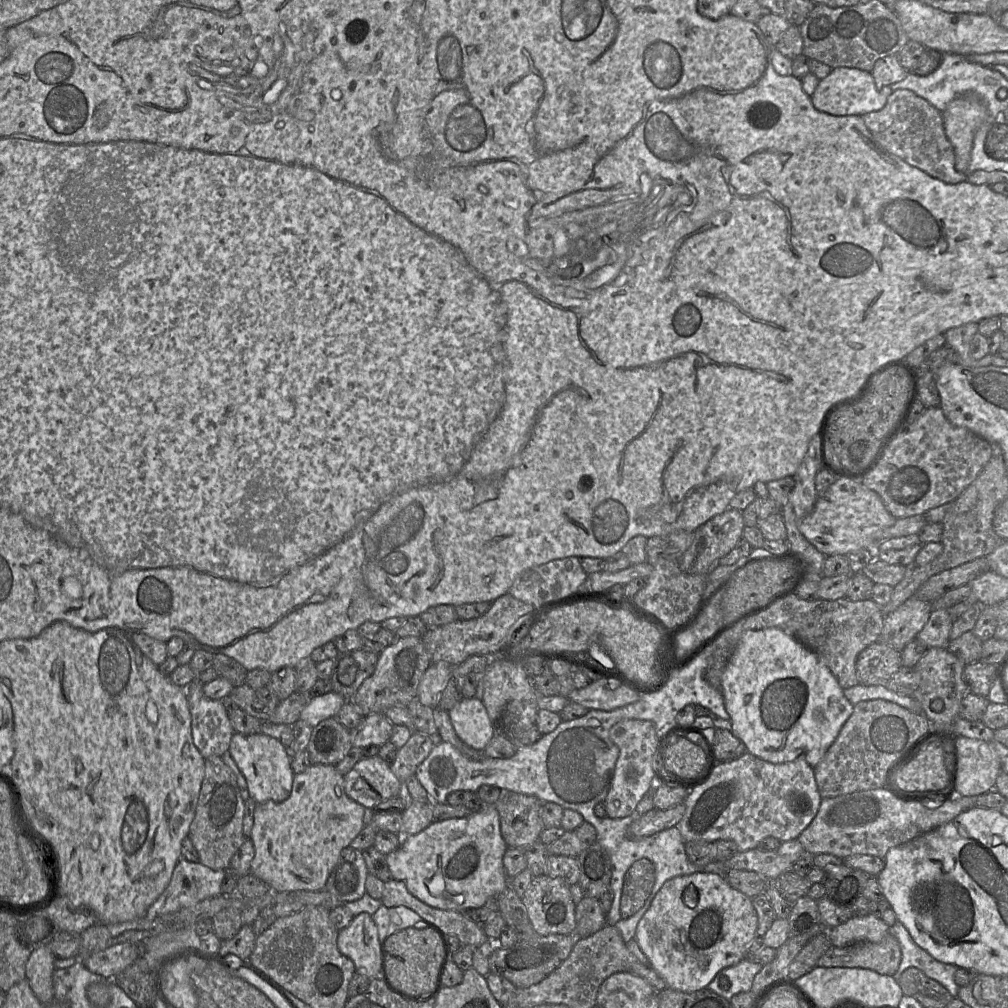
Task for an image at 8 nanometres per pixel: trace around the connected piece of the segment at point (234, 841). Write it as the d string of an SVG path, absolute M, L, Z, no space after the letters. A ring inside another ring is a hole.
M204 758L204 777L187 835L198 852L201 864L212 870L225 870L229 867L233 854L246 839L242 832L244 804L236 776L222 758Z

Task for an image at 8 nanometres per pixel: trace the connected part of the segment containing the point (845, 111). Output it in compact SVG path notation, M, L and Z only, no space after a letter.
M840 67L832 69L827 77L819 81L816 90L811 96L811 101L816 110L830 115L863 116L867 113L883 109L892 92L889 86L878 89L871 72Z

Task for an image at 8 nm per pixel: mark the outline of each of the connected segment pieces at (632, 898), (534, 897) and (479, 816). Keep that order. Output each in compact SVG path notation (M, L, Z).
M648 858L635 861L624 876L620 911L622 919L635 915L645 904L656 883L654 862Z
M546 874L533 877L522 902L536 933L573 934L576 928L576 904L568 883Z
M494 806L463 818L433 822L420 833L405 836L400 846L386 855L391 878L405 883L410 894L421 902L441 910L465 912L480 908L489 898L496 898L508 887L503 857L508 846L500 829L500 817Z

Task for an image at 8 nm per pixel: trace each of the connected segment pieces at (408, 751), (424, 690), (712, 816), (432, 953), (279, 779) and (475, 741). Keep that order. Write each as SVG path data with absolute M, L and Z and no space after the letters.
M413 732L406 744L398 749L394 762L390 765L393 774L400 782L416 773L418 766L427 758L441 739L420 732Z
M445 661L432 662L418 685L416 699L425 706L437 708L453 668Z
M746 752L735 760L718 763L709 780L688 793L684 801L685 814L676 827L685 842L732 840L738 851L743 852L757 848L766 837L775 837L781 842L797 839L816 816L821 800L814 768L803 758L775 764Z
M408 927L388 936L382 944L383 973L386 985L410 1001L435 995L437 973L446 960L444 936L434 927Z
M234 732L228 751L246 779L250 797L257 803L282 802L289 797L294 773L290 753L279 740L263 733L244 735Z
M463 698L448 714L457 736L474 750L483 751L495 735L495 725L477 698Z

